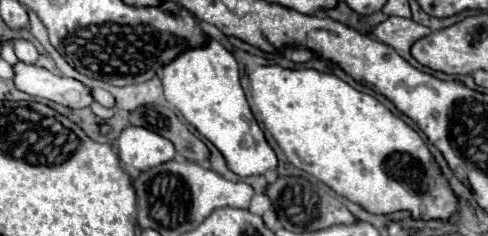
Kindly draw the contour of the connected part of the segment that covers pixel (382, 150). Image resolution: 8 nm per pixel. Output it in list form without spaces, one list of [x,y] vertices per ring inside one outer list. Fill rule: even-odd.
[[[258,66],[250,74],[250,94],[264,126],[276,138],[286,158],[300,170],[312,174],[336,194],[362,206],[370,214],[394,214],[406,210],[414,220],[454,220],[458,196],[452,192],[440,166],[434,162],[420,134],[402,118],[392,114],[376,98],[354,90],[344,80],[316,70],[286,70],[280,66]]]

